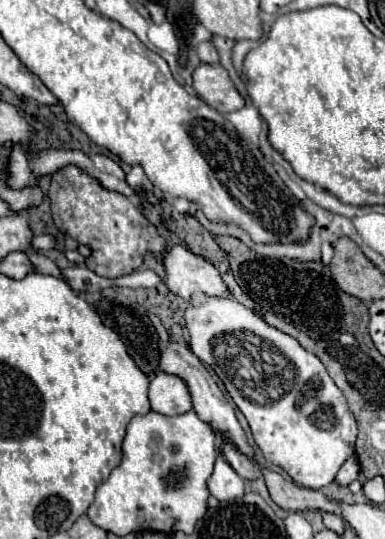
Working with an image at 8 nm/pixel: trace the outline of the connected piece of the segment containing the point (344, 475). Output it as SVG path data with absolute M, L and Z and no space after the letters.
M352 454L352 456L342 464L342 468L338 470L336 482L338 482L338 484L342 484L342 486L350 484L352 480L356 480L358 470L360 470L360 466L358 466L358 458L356 458L356 454Z

